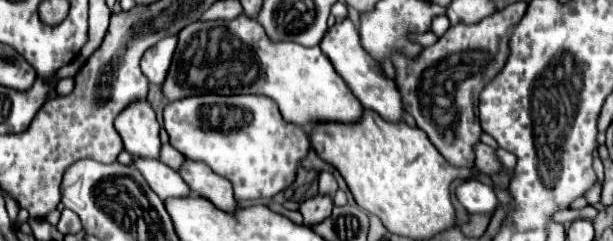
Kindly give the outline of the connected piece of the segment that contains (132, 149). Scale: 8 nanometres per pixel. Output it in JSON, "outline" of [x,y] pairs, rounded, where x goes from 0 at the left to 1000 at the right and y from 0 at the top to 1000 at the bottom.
{"outline":[[[222,419],[222,436],[209,436],[209,452],[189,485],[186,527],[212,643],[261,660],[261,519],[241,419]]]}

